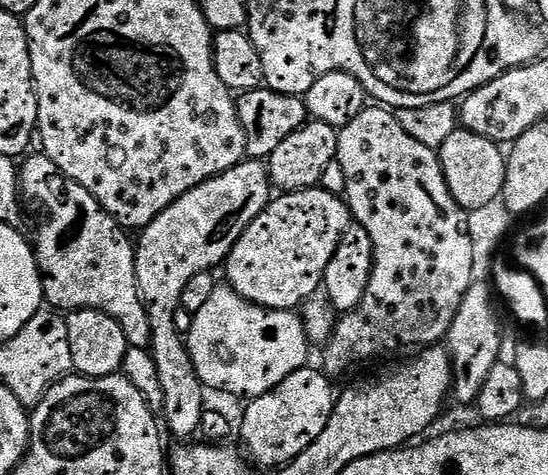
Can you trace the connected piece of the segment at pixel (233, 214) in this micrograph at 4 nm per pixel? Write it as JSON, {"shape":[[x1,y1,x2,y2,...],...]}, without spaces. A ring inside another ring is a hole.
{"shape":[[254,158,244,159,243,163,217,174,206,180,204,184,198,184,193,190,189,190,173,206,169,206,156,218,149,227,142,229,140,240,137,240,135,250,135,273,139,283,139,293,143,299,145,310,149,314,151,323,150,353,153,362,157,366,157,378,161,378,163,390,162,415,167,416,165,428,179,438,191,438,199,428,199,423,205,415,203,405,204,386,195,369,195,360,187,349,185,336,174,325,174,311,182,302,182,290,188,285,194,275,202,272,210,272,217,269,219,264,226,261,227,255,233,250,233,246,241,238,241,234,256,220,273,199,273,185,271,175,267,173,264,161]]}

